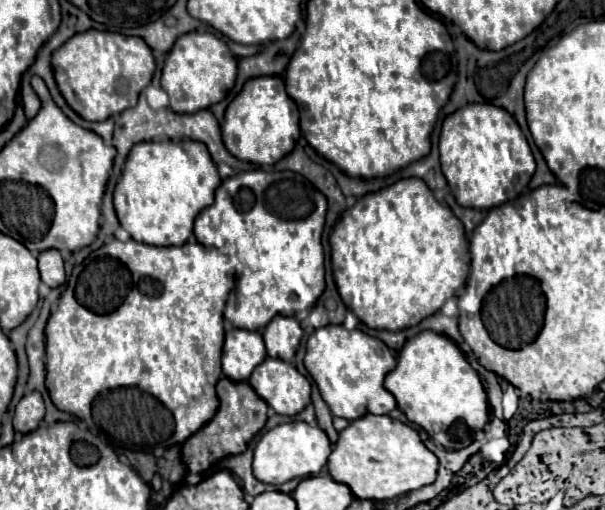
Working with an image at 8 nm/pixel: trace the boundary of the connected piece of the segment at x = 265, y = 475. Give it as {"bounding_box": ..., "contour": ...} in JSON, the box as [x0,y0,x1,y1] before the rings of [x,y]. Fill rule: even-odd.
{"bounding_box":[253,422,331,484],"contour":[[[287,422],[265,432],[255,446],[253,458],[253,474],[265,484],[285,484],[293,478],[309,478],[317,476],[321,468],[327,464],[327,456],[331,454],[331,444],[327,434],[319,426],[309,426],[305,422]]]}

